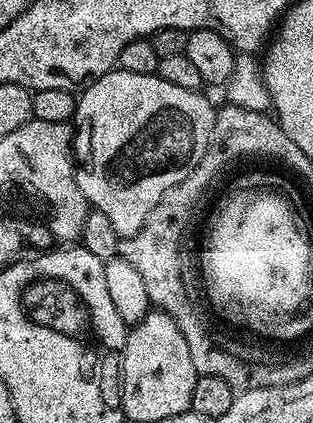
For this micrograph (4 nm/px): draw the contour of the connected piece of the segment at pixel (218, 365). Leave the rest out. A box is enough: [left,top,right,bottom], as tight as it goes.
[118,204,246,392]

